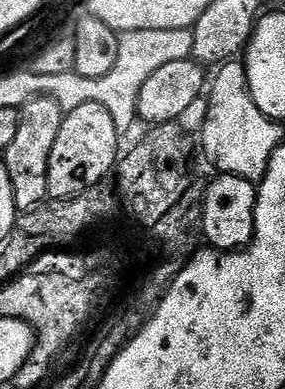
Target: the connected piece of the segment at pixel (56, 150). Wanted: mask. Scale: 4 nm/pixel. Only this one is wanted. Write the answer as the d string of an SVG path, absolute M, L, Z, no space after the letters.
M85 103L85 107L66 114L57 143L53 143L53 155L49 155L48 198L75 197L89 187L103 185L121 157L119 136L119 126L113 123L113 115L109 115L101 103Z

